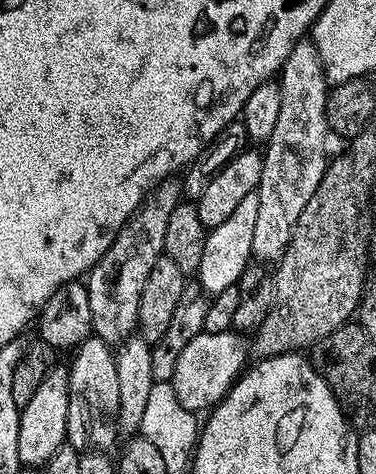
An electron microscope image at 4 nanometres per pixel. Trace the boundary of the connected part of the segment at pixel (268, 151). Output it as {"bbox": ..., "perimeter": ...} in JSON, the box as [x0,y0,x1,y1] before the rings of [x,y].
{"bbox":[253,39,327,263],"perimeter":[[[310,39],[298,41],[289,51],[283,68],[277,74],[281,87],[281,111],[273,135],[262,150],[263,166],[259,180],[257,223],[253,230],[253,257],[256,262],[275,263],[289,245],[293,227],[300,218],[301,209],[313,198],[325,175],[327,155],[327,76],[321,67],[317,47]]]}

